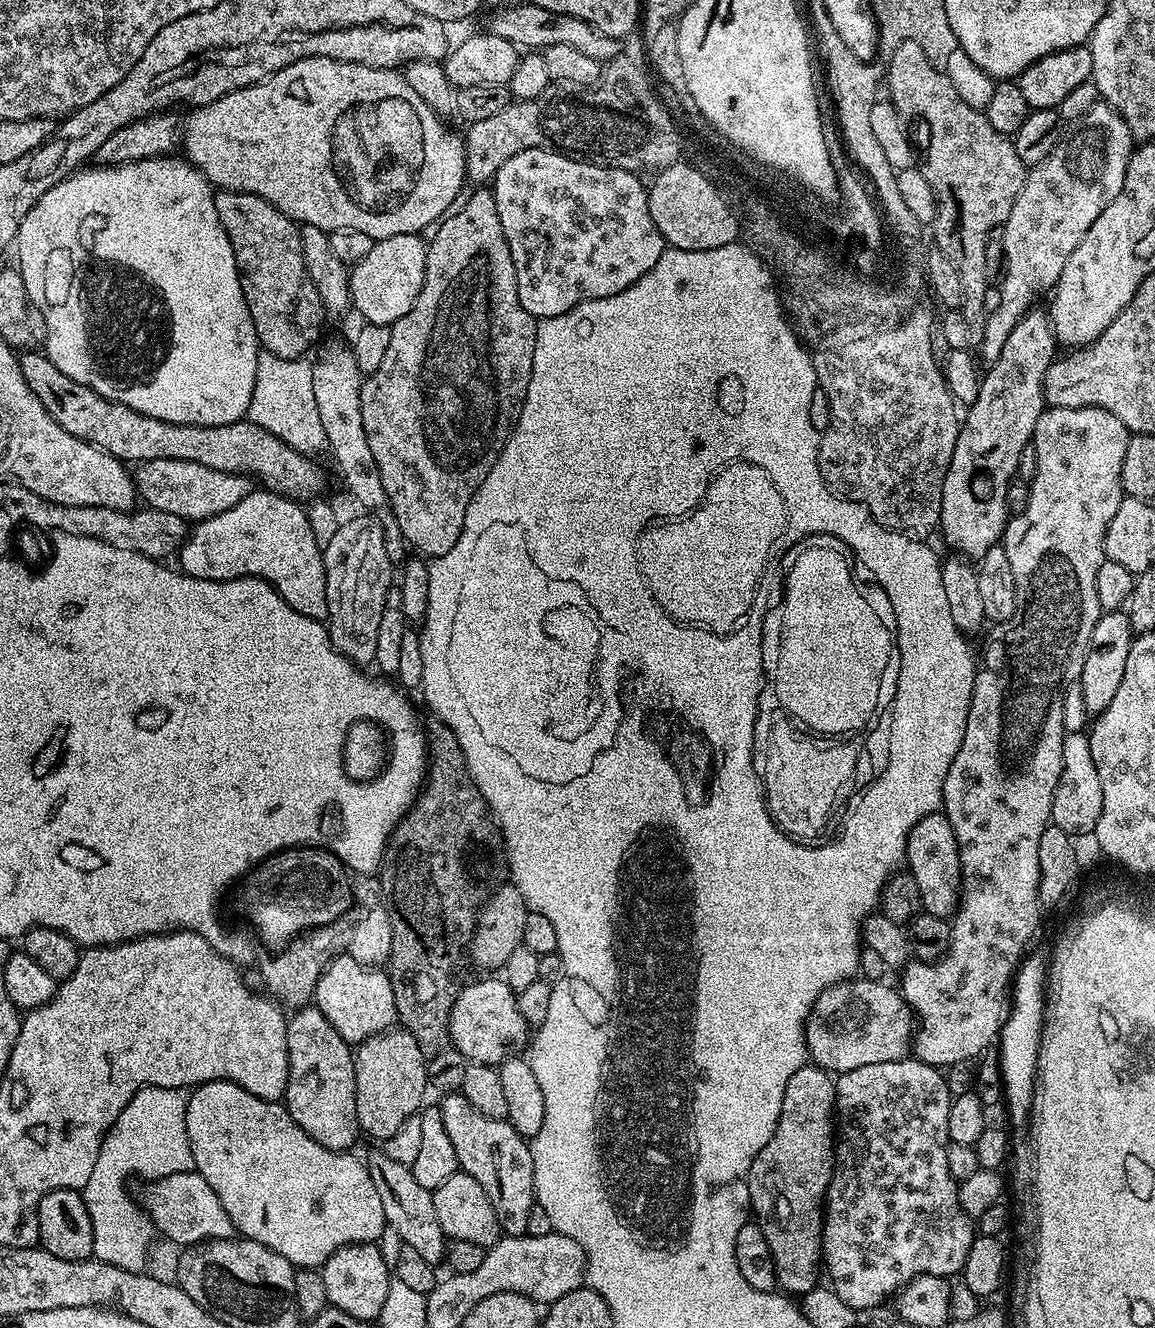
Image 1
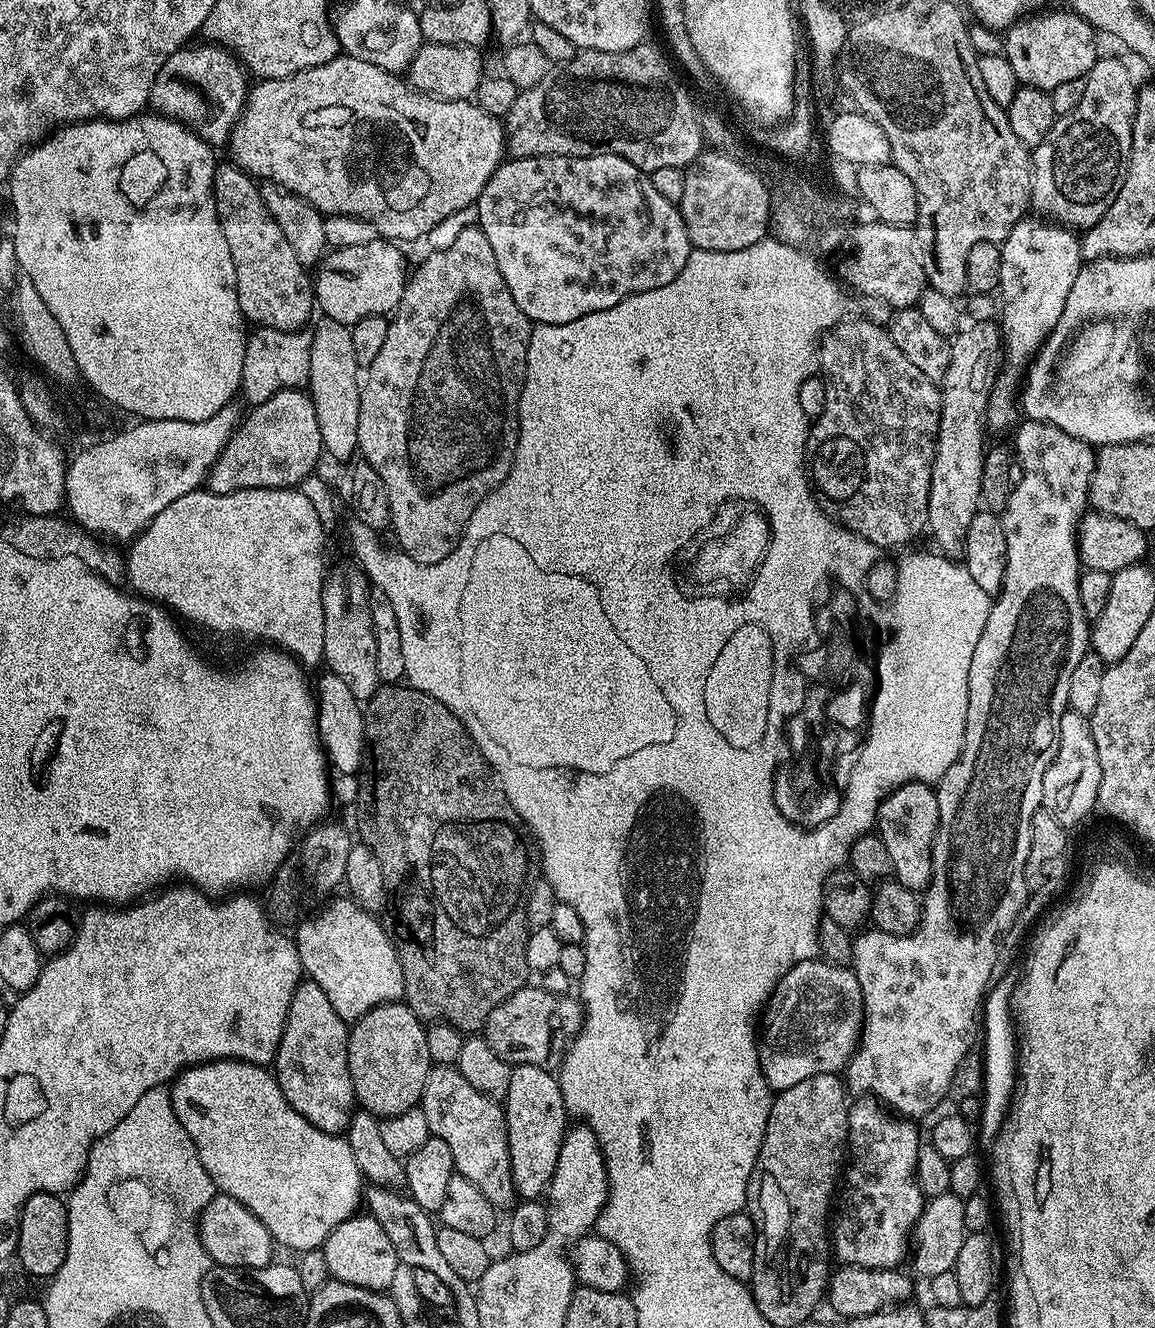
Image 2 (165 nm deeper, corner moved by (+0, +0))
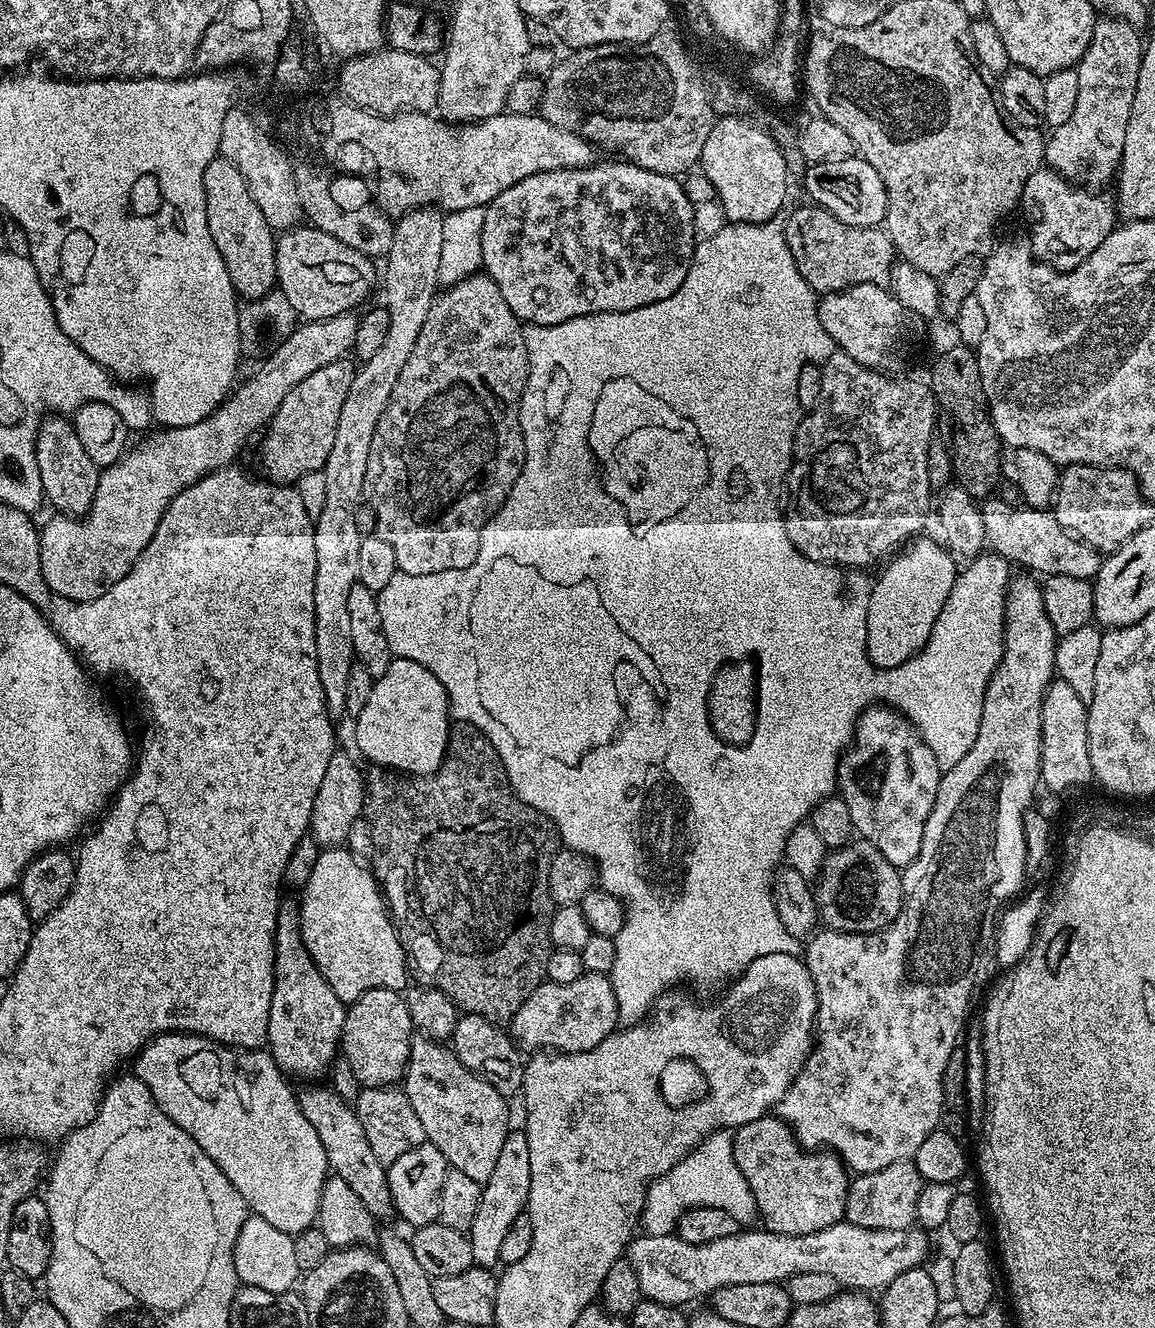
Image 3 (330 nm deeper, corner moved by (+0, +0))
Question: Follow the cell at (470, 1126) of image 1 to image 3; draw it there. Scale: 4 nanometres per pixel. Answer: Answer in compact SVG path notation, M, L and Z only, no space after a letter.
M427 1038L413 1039L402 1091L414 1106L418 1122L422 1122L425 1141L438 1146L451 1167L483 1186L494 1171L502 1142L506 1142L510 1131L506 1097L462 1066L447 1043Z

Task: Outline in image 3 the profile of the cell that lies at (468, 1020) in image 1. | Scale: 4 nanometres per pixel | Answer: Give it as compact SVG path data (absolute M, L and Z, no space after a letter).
M585 972L582 978L575 982L566 982L565 984L553 984L545 982L540 984L522 1002L518 1014L510 1021L510 1035L521 1049L536 1048L532 1050L567 1050L570 1052L585 1052L594 1050L605 1038L617 1031L618 1021L618 1002L614 998L614 986L608 976Z

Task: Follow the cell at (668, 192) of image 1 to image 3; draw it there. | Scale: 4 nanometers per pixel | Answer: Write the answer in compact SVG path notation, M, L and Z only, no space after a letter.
M722 116L713 123L710 130L710 138L706 138L706 146L702 146L702 154L700 155L699 171L704 171L704 176L708 179L710 187L716 191L716 196L720 199L720 208L724 211L724 220L734 224L765 224L768 220L775 220L781 214L780 211L784 208L784 199L788 196L788 160L784 157L785 150L779 143L776 143L774 138L767 130L760 130L758 126L746 127L742 122L738 122L733 117Z

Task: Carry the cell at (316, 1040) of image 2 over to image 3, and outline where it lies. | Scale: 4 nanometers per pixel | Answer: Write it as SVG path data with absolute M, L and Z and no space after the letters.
M281 899L280 913L276 915L276 949L274 950L274 994L270 998L270 1022L268 1023L267 1051L280 1068L289 1077L297 1076L300 1082L316 1082L329 1071L333 1060L340 1052L340 1035L344 1029L345 1001L330 990L330 982L322 978L306 942L302 942L300 933L300 909L295 899Z

